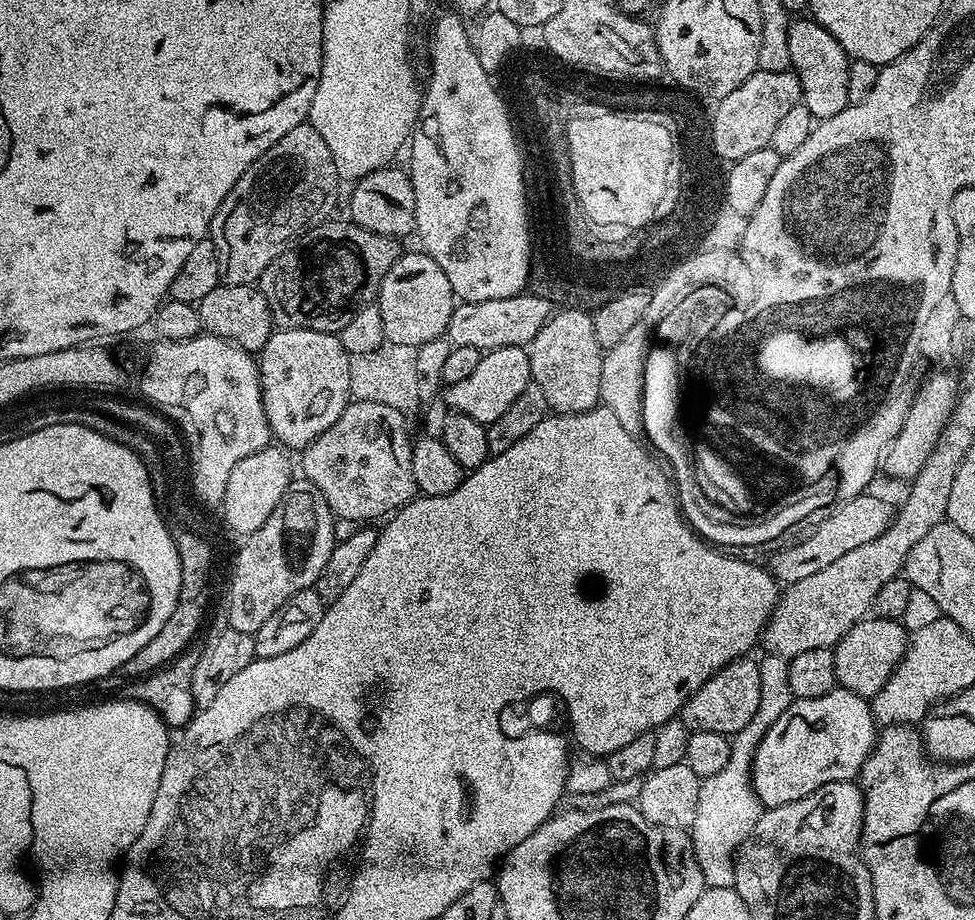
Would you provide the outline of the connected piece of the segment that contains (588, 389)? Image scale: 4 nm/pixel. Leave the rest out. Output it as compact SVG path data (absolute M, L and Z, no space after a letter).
M583 307L553 311L551 318L527 345L532 383L542 386L549 409L556 414L588 412L600 404L605 349L594 334L594 322Z

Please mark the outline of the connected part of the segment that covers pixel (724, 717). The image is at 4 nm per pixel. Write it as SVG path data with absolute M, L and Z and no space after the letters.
M752 658L732 660L722 670L714 673L697 692L692 693L692 696L680 709L678 719L685 724L689 733L713 732L731 738L746 726L746 722L750 722L750 718L754 718L754 714L758 710L758 698L762 698L762 678L760 677L759 663L755 659L752 661Z

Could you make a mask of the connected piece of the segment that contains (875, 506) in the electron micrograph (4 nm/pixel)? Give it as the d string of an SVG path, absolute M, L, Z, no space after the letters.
M865 494L855 498L854 502L842 505L837 512L818 526L816 534L810 534L810 538L806 538L806 542L798 542L798 546L790 546L790 550L772 553L770 571L777 581L784 586L802 582L802 578L810 578L810 574L826 570L830 562L838 562L842 554L850 554L850 550L858 550L858 546L874 542L878 534L882 534L891 526L894 508L891 508L882 497L872 495Z

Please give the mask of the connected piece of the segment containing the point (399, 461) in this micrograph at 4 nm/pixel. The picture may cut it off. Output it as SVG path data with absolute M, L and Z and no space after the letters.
M357 400L349 403L330 430L303 449L303 479L322 490L336 516L376 522L372 520L395 513L417 495L412 469L414 440L408 437L404 418L405 413L394 406Z

